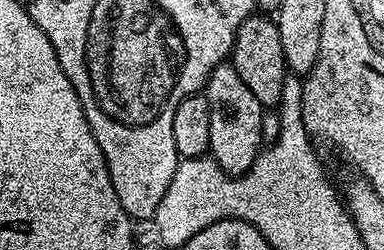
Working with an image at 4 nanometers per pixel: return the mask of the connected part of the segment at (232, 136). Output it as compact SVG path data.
M230 63L214 67L214 71L204 84L202 95L210 107L210 143L208 144L212 160L222 167L224 173L239 175L248 172L260 153L264 137L265 106L242 83L242 75Z

